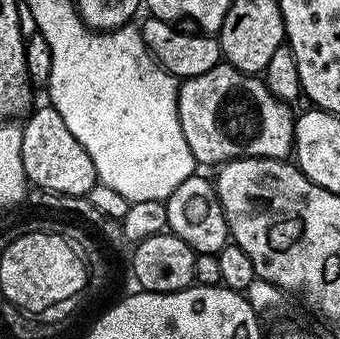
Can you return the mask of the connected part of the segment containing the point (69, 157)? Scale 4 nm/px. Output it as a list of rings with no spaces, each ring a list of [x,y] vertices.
[[[44,104],[41,110],[33,109],[27,118],[22,132],[22,168],[29,183],[33,187],[41,186],[45,192],[85,197],[98,185],[94,160],[90,160],[86,148],[74,140],[74,132],[66,128],[66,120],[62,120],[50,104]]]

